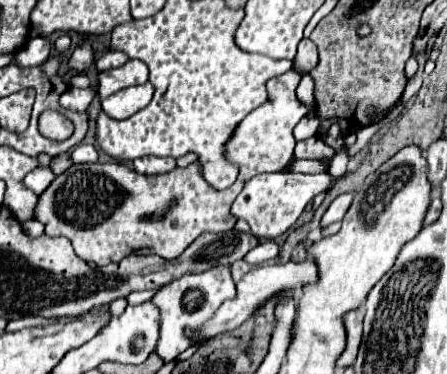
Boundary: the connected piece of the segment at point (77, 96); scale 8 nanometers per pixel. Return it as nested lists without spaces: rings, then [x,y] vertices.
[[[67,89],[67,91],[61,95],[59,103],[61,103],[61,107],[65,107],[65,109],[83,113],[83,111],[87,111],[91,99],[93,99],[93,91],[87,91],[87,89]]]

